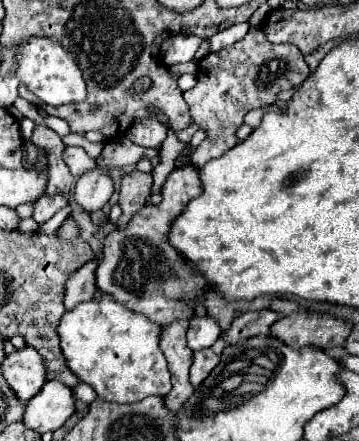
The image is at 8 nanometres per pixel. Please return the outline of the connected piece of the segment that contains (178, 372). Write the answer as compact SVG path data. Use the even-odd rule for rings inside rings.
M177 320L165 326L161 336L161 350L169 362L169 372L173 380L173 390L165 396L165 404L173 412L179 412L183 400L187 400L191 392L195 392L195 388L189 382L191 350L185 346L185 330L187 330L187 320Z

